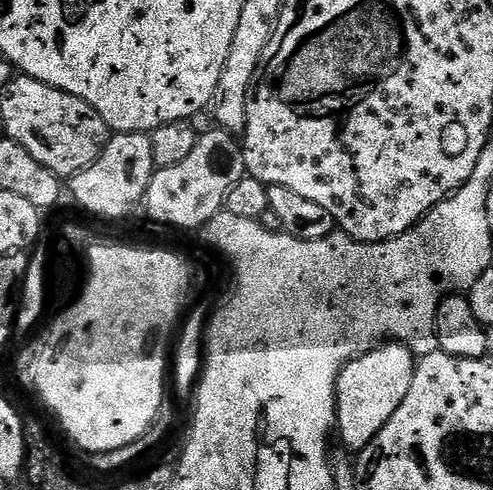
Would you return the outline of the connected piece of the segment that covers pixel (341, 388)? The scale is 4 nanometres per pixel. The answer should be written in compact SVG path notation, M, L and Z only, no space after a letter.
M385 342L378 348L371 348L370 351L364 352L360 356L355 356L353 360L345 364L344 369L340 372L340 377L336 383L336 426L335 431L338 433L340 440L349 453L358 454L394 418L394 410L402 406L402 401L406 399L406 394L410 394L410 386L414 382L416 373L417 357L411 348L406 344L399 342Z

